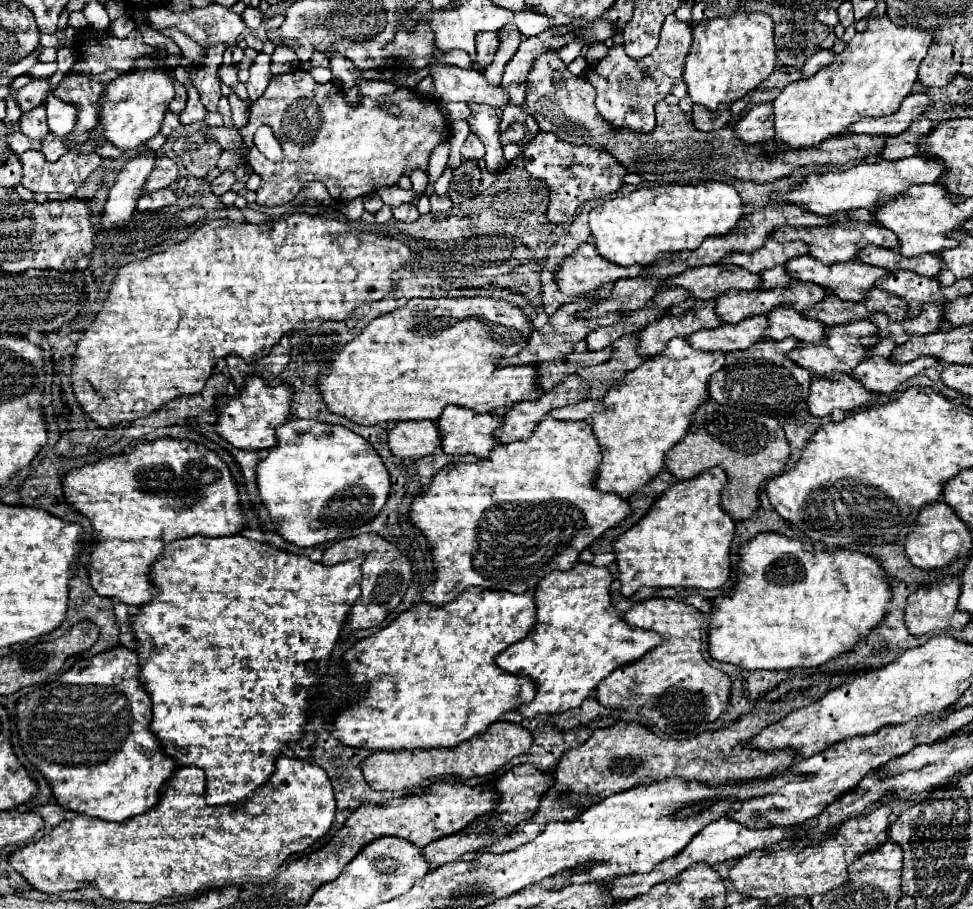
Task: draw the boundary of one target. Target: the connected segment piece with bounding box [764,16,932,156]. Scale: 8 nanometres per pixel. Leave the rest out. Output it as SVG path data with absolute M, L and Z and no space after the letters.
M888 16L870 20L868 28L858 32L830 66L818 70L812 78L788 84L774 98L774 150L764 152L764 156L780 156L788 148L812 148L832 136L846 134L856 120L896 112L912 92L918 66L930 42L932 32L920 30L916 24L898 26Z

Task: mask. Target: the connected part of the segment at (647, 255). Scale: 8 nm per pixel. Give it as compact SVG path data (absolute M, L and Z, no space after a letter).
M704 182L698 186L666 184L640 188L630 196L612 198L590 210L590 230L600 256L620 266L652 266L660 256L696 250L708 236L732 232L744 216L744 202L734 186Z

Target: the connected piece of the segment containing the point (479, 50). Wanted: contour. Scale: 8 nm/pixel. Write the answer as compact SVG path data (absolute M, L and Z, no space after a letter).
M494 32L476 34L476 64L480 66L480 70L492 62L496 48L498 48L498 38Z

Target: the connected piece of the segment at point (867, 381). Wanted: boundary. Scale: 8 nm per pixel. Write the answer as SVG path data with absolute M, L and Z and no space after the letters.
M882 340L870 350L870 356L852 370L852 376L860 380L870 392L882 392L892 394L896 386L906 382L912 376L918 376L926 368L940 366L940 362L932 356L908 362L908 364L896 364L892 360L892 350L896 344L892 340Z

